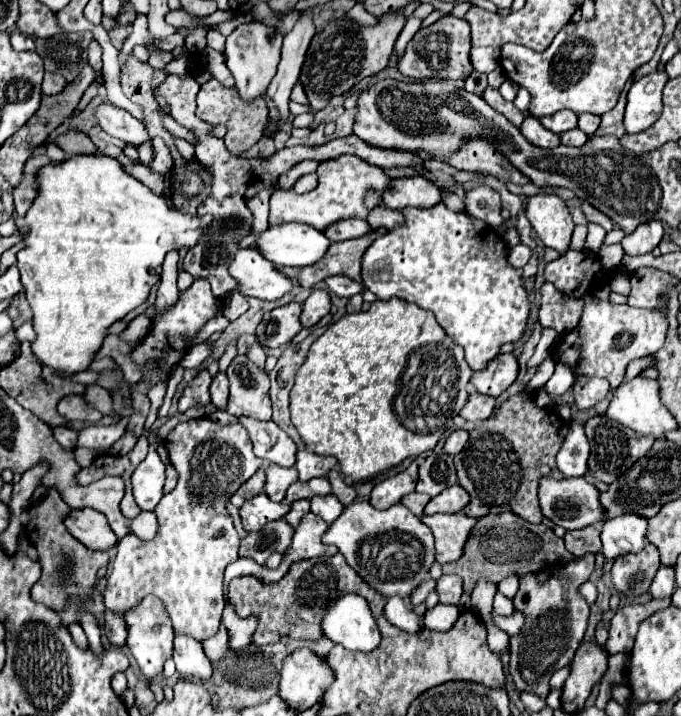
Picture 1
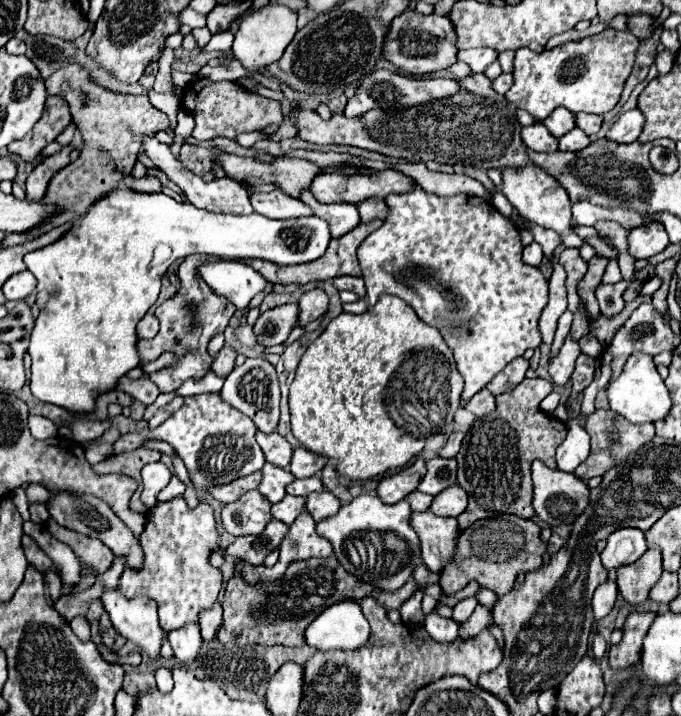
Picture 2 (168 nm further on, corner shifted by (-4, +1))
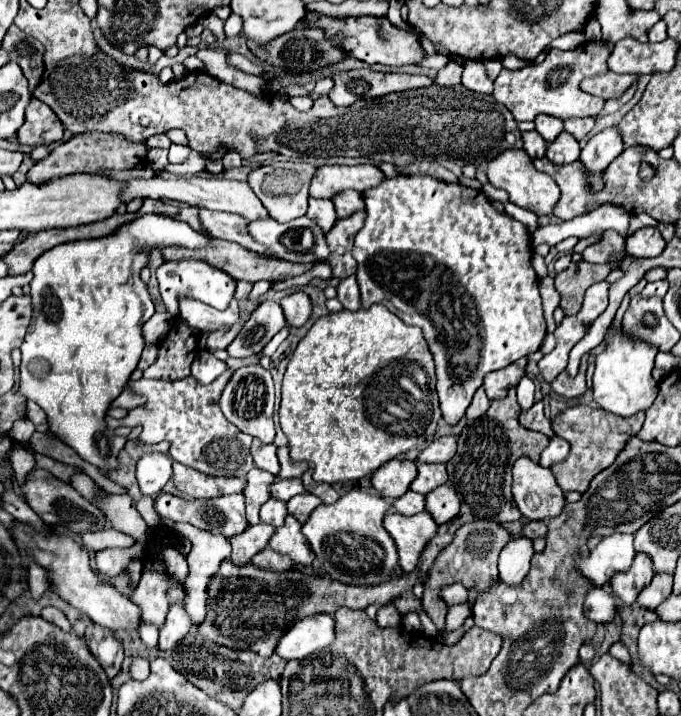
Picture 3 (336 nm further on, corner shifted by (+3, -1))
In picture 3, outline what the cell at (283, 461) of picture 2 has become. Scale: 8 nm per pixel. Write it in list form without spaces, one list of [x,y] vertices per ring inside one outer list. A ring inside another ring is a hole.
[[[253,440],[251,456],[255,460],[255,466],[271,474],[279,474],[279,460],[277,460],[275,450],[277,450],[275,444],[263,444],[261,440]]]

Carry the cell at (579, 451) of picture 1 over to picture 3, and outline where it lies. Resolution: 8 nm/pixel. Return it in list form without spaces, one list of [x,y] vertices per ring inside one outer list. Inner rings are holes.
[[[553,436],[553,438],[549,438],[547,448],[541,452],[539,464],[549,468],[549,466],[553,466],[553,462],[561,462],[561,460],[565,460],[567,454],[569,454],[569,444],[567,444],[563,438]]]

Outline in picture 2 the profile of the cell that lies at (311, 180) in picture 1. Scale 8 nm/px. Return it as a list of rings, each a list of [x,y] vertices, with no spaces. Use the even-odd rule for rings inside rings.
[[[380,170],[370,174],[354,174],[354,176],[342,176],[338,172],[316,176],[310,184],[310,192],[318,202],[352,202],[358,204],[368,198],[380,198],[384,200],[388,194],[406,194],[412,192],[416,182],[398,172],[398,170]]]

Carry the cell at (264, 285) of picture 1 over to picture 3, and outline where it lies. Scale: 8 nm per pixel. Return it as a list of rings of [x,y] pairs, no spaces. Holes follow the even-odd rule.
[[[193,258],[167,260],[155,270],[155,274],[159,280],[159,290],[161,290],[163,302],[165,302],[167,310],[173,314],[175,314],[177,296],[189,296],[189,298],[195,298],[199,302],[213,306],[215,310],[225,310],[235,294],[235,280],[229,278],[229,274],[225,274],[225,272],[221,272],[221,270],[209,266],[207,262],[201,262],[201,260],[193,260]]]

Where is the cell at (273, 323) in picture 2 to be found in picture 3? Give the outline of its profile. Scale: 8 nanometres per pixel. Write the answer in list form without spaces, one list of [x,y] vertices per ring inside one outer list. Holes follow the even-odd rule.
[[[261,302],[251,318],[243,324],[237,338],[227,346],[229,356],[233,358],[247,358],[259,354],[263,346],[285,326],[283,310],[277,302]]]

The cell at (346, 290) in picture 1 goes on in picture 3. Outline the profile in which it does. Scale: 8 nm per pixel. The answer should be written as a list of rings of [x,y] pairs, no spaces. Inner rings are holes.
[[[347,276],[337,286],[337,298],[343,304],[345,310],[359,310],[361,298],[359,298],[359,286],[355,282],[355,276]]]

